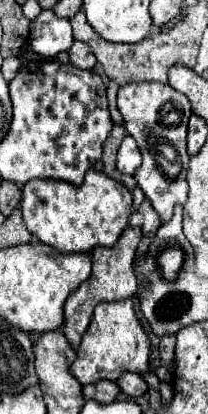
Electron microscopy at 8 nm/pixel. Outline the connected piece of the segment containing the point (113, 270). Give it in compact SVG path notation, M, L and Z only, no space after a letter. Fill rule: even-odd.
M131 226L127 230L123 230L123 234L119 236L119 240L115 242L115 246L103 248L97 246L91 252L91 260L93 260L93 272L91 276L67 298L65 302L65 322L61 326L61 332L65 334L67 342L77 350L81 344L81 338L91 322L93 316L93 308L103 302L103 300L123 300L127 296L135 296L137 292L137 278L135 278L135 270L133 270L133 260L135 260L135 250L137 244L141 240L141 232L133 230Z

